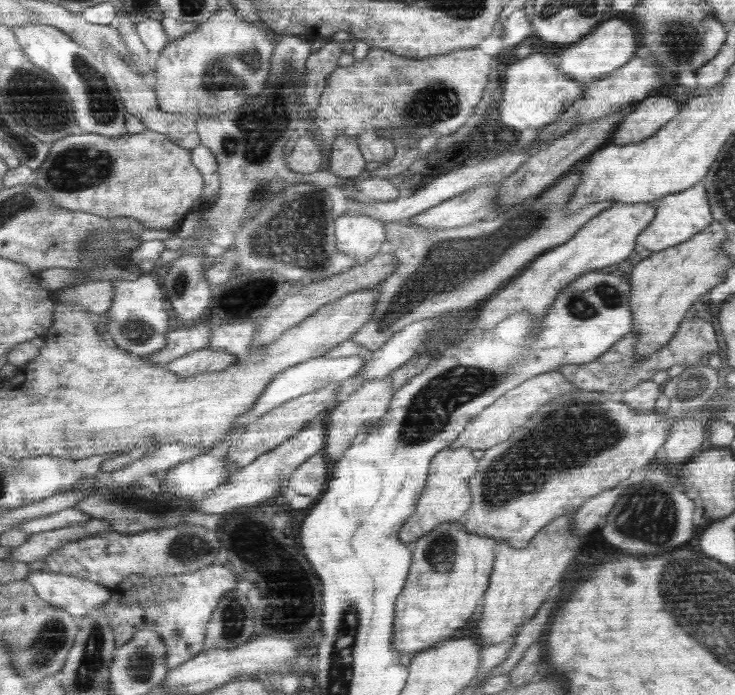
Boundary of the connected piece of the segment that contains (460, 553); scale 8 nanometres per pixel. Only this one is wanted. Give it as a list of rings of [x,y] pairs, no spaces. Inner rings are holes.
[[[446,521],[413,544],[414,570],[409,570],[406,594],[398,598],[398,638],[394,646],[402,654],[422,652],[446,641],[466,626],[482,600],[494,562],[490,538],[470,533],[459,521]],[[472,546],[478,552],[472,552]]]

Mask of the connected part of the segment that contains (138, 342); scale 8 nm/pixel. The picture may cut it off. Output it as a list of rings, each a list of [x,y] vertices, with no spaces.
[[[142,273],[136,280],[114,280],[118,286],[117,300],[108,313],[108,328],[118,347],[140,357],[148,357],[165,349],[168,339],[168,314],[164,308],[164,296],[150,274]]]

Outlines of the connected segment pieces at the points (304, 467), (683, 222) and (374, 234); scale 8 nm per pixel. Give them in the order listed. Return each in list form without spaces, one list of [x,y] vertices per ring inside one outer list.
[[[320,452],[294,469],[289,476],[288,486],[296,494],[316,496],[322,492],[322,486],[326,484],[326,480],[328,480],[328,464],[324,462],[324,456]]]
[[[704,180],[689,189],[660,198],[654,204],[657,207],[656,216],[652,218],[640,236],[636,237],[637,249],[643,253],[657,253],[680,245],[713,224],[713,212],[709,206],[708,191],[704,186]]]
[[[343,214],[337,220],[338,251],[358,259],[358,264],[378,254],[387,231],[384,222],[368,215]]]

